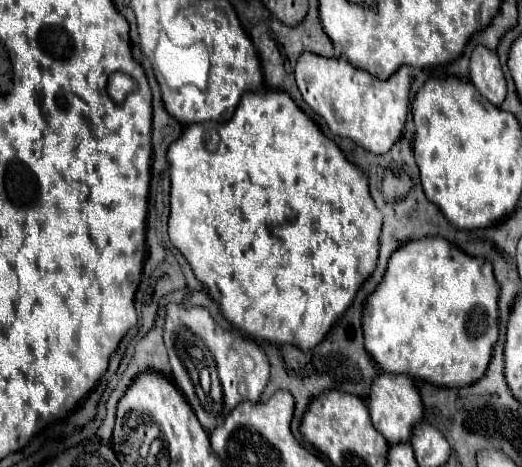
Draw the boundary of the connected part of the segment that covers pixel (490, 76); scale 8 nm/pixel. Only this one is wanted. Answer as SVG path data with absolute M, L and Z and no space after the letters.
M478 45L470 57L470 81L482 97L486 97L496 107L506 97L506 79L502 65L494 51Z

